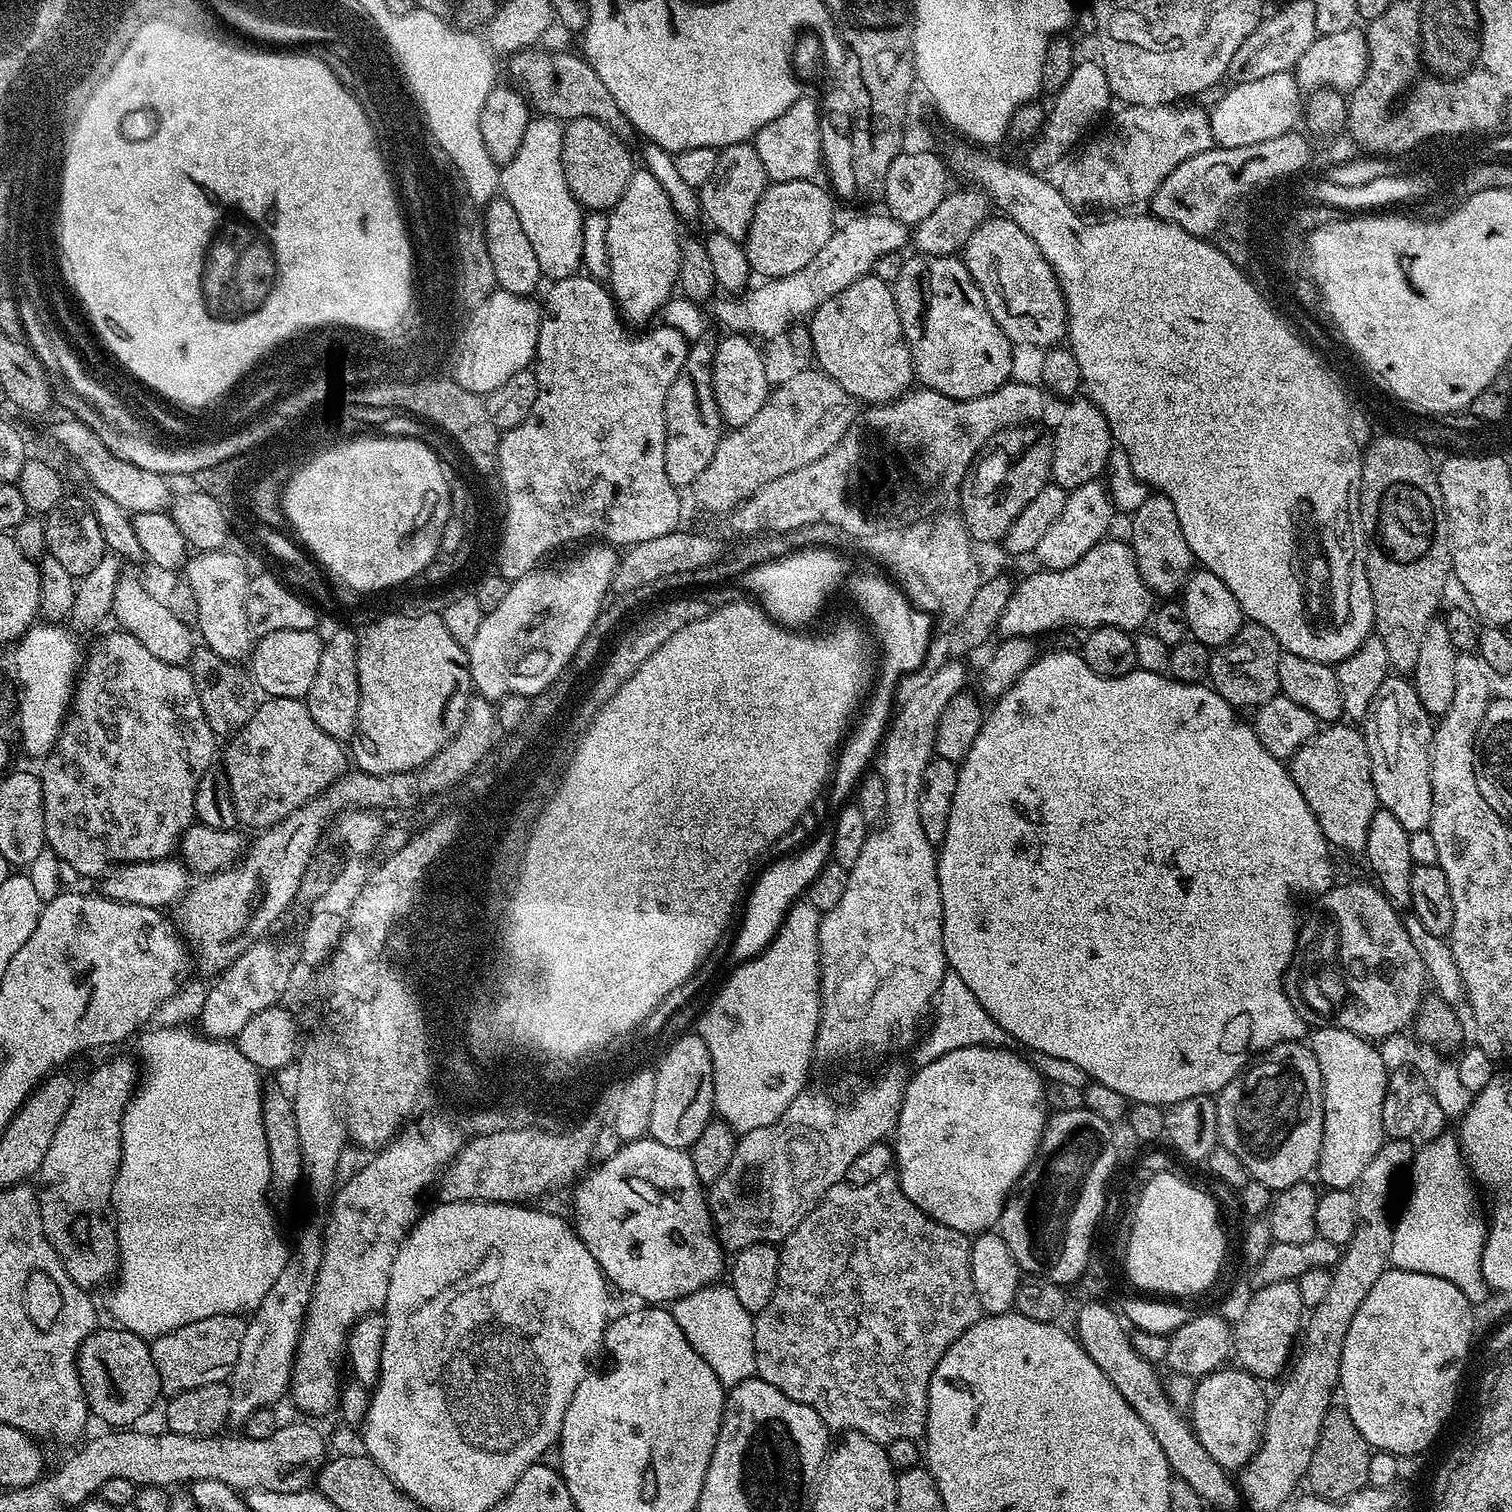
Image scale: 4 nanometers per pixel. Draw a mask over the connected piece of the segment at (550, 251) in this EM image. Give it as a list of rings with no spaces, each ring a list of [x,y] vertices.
[[[555,117],[531,119],[518,154],[503,165],[500,173],[504,198],[517,211],[522,230],[537,255],[541,275],[550,280],[573,275],[584,254],[584,212],[566,182],[562,166],[563,137],[563,125]]]

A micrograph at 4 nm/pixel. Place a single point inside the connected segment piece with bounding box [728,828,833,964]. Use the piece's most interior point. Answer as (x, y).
(777, 888)

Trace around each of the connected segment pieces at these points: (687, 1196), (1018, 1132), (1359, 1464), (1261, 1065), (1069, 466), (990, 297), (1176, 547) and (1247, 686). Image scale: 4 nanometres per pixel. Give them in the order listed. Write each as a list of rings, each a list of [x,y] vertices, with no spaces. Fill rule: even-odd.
[[[651,1138],[641,1140],[629,1140],[621,1143],[621,1147],[601,1166],[597,1172],[589,1171],[587,1175],[575,1185],[576,1196],[571,1197],[571,1215],[576,1215],[574,1219],[574,1231],[579,1236],[580,1241],[594,1254],[598,1266],[604,1271],[609,1285],[621,1288],[624,1292],[633,1292],[637,1296],[637,1301],[643,1302],[648,1306],[668,1306],[672,1301],[680,1300],[691,1292],[697,1292],[710,1284],[717,1283],[721,1279],[720,1271],[726,1268],[726,1252],[720,1247],[720,1241],[716,1239],[712,1214],[708,1210],[705,1189],[702,1187],[698,1174],[694,1174],[694,1162],[692,1161],[691,1151],[675,1148],[674,1146],[662,1146],[662,1142]]]
[[[979,1044],[978,1046],[966,1046],[962,1050],[950,1050],[950,1054],[942,1054],[929,1064],[921,1064],[915,1070],[912,1080],[904,1085],[904,1101],[900,1107],[900,1113],[896,1119],[894,1129],[894,1168],[898,1173],[900,1189],[932,1220],[937,1220],[940,1224],[950,1226],[954,1230],[965,1234],[979,1234],[997,1227],[1000,1215],[1004,1209],[1004,1202],[1008,1199],[1013,1188],[1021,1183],[1020,1175],[1032,1164],[1032,1159],[1036,1156],[1036,1151],[1040,1148],[1040,1135],[1045,1135],[1050,1107],[1048,1108],[1048,1096],[1044,1093],[1046,1081],[1036,1069],[1035,1063],[1031,1059],[1023,1060],[1016,1052],[1011,1052],[1004,1046],[989,1046]]]
[[[1340,1406],[1329,1408],[1318,1434],[1318,1446],[1314,1446],[1308,1467],[1306,1484],[1312,1487],[1309,1488],[1311,1495],[1327,1500],[1345,1500],[1368,1484],[1371,1457],[1372,1452],[1366,1438],[1362,1438],[1358,1426],[1354,1426],[1348,1411]]]
[[[1288,1040],[1267,1049],[1218,1093],[1215,1102],[1219,1147],[1230,1150],[1230,1154],[1246,1166],[1251,1179],[1262,1182],[1267,1188],[1279,1190],[1305,1183],[1308,1175],[1317,1171],[1324,1133],[1324,1079],[1307,1043]]]
[[[1076,398],[1064,408],[1060,421],[1056,424],[1056,433],[1051,433],[1052,475],[1051,483],[1069,490],[1082,486],[1091,480],[1100,480],[1108,467],[1108,456],[1114,450],[1112,431],[1102,410],[1087,398]]]
[[[996,214],[982,221],[964,244],[962,259],[964,265],[970,270],[974,282],[982,290],[988,308],[995,309],[997,307],[996,284],[1000,287],[1000,300],[1004,303],[1004,316],[1002,312],[999,322],[1013,345],[1037,344],[1040,350],[1047,350],[1059,345],[1065,339],[1068,330],[1068,307],[1064,305],[1064,295],[1060,289],[1058,278],[1054,274],[1050,262],[1046,262],[1046,258],[1038,250],[1038,246],[1034,246],[1030,237],[1013,220],[1009,220],[1003,214]]]
[[[1151,493],[1146,502],[1136,512],[1131,513],[1130,520],[1132,520],[1130,543],[1142,580],[1159,597],[1168,598],[1177,595],[1191,576],[1194,557],[1186,543],[1185,534],[1181,530],[1174,504],[1165,495]]]
[[[1245,622],[1238,634],[1230,638],[1230,642],[1211,649],[1211,653],[1207,683],[1227,704],[1240,710],[1252,710],[1280,692],[1278,662],[1282,649],[1274,634],[1266,630],[1266,626]]]

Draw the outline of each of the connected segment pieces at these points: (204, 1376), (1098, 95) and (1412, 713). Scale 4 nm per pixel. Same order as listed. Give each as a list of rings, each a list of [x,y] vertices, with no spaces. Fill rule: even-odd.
[[[239,1315],[211,1316],[155,1337],[150,1347],[154,1366],[158,1366],[161,1389],[175,1394],[198,1386],[225,1383],[231,1377],[232,1367],[238,1362],[244,1326],[245,1321]]]
[[[1095,59],[1083,60],[1075,65],[1065,87],[1055,93],[1056,105],[1053,106],[1052,112],[1050,108],[1047,113],[1042,135],[1039,137],[1041,140],[1028,152],[1027,167],[1037,174],[1047,173],[1047,168],[1054,167],[1064,155],[1067,157],[1085,139],[1084,131],[1107,110],[1108,100],[1113,99],[1103,64]]]
[[[1389,674],[1378,686],[1374,702],[1368,708],[1368,715],[1362,721],[1364,741],[1372,763],[1374,790],[1379,807],[1385,808],[1409,832],[1425,831],[1432,813],[1432,787],[1430,786],[1430,754],[1432,753],[1433,717],[1422,706],[1416,693],[1416,685],[1411,679],[1400,674]]]

